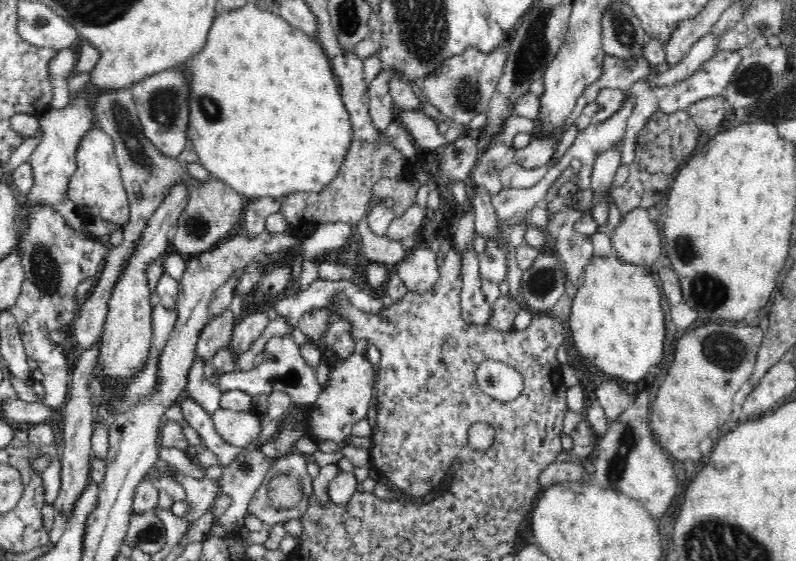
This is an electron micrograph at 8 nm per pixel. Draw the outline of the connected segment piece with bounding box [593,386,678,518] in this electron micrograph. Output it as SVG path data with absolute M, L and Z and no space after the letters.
M644 386L630 406L616 419L609 422L594 447L596 472L593 480L603 487L614 486L622 493L640 501L652 515L662 516L670 506L676 492L676 475L668 454L657 443L649 428L650 388Z

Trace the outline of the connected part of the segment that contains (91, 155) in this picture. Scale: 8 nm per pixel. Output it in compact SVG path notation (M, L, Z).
M100 129L88 132L78 148L76 161L77 169L66 186L67 197L75 204L76 212L85 219L97 218L120 230L126 228L130 223L131 209L112 136Z

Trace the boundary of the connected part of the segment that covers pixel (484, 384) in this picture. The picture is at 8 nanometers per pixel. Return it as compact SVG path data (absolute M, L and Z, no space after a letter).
M488 359L474 372L479 390L507 402L517 397L523 387L523 376L504 362Z

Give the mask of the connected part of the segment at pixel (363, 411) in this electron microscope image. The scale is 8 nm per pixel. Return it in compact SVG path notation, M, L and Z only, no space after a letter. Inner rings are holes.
M352 353L346 360L332 364L326 384L306 412L309 434L319 441L331 440L338 445L344 444L351 435L352 426L362 418L367 418L367 411L374 402L374 388L373 365L365 355Z

